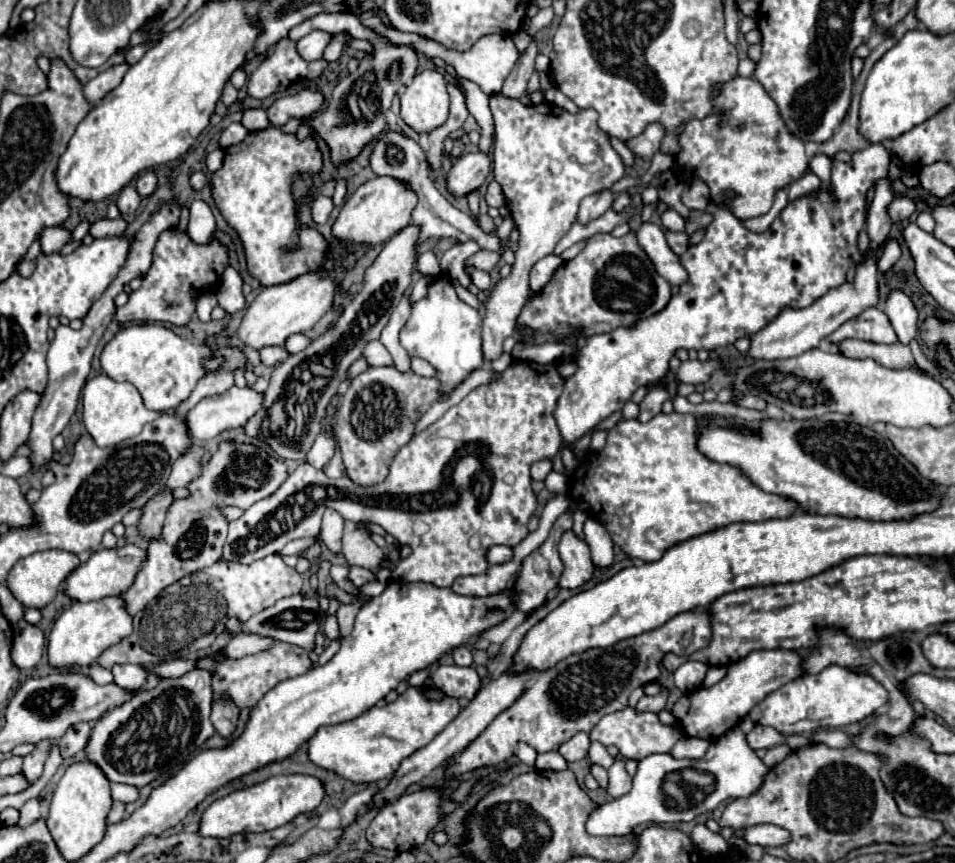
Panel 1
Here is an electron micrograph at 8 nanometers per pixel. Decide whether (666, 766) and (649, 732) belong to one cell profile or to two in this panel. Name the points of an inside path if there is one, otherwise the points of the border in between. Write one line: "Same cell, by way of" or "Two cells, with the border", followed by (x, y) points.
Two cells, with the border (639, 762), (643, 760), (643, 758), (646, 758), (647, 756), (652, 756), (653, 754), (669, 753)

